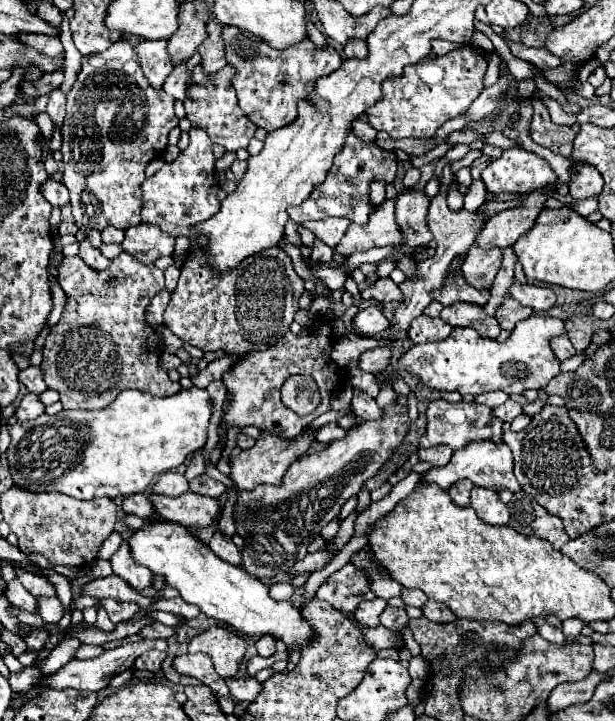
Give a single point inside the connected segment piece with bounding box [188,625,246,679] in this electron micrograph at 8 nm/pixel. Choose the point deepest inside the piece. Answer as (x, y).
(226, 648)

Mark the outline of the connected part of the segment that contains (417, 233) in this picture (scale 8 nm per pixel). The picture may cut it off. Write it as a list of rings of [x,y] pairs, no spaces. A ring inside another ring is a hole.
[[[406,189],[396,201],[396,221],[404,237],[402,247],[418,247],[432,241],[432,233],[426,225],[430,199],[422,189]]]

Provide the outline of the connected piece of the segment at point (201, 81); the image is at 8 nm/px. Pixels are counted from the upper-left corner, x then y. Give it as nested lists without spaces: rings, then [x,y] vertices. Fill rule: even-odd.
[[[226,65],[222,71],[218,71],[214,75],[204,75],[200,67],[196,67],[194,71],[198,71],[198,81],[194,81],[194,85],[190,85],[188,97],[184,99],[186,117],[192,121],[194,127],[206,129],[212,143],[222,145],[226,151],[238,151],[242,147],[248,147],[250,139],[254,137],[256,125],[238,107],[236,91],[232,87],[232,77],[236,71],[230,65]]]

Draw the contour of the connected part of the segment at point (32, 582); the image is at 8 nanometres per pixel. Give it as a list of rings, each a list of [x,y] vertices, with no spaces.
[[[12,563],[12,569],[16,571],[20,583],[34,595],[34,597],[54,597],[54,587],[42,577],[42,575],[36,575],[36,573],[30,573],[30,571],[24,571],[20,567],[16,567]]]

